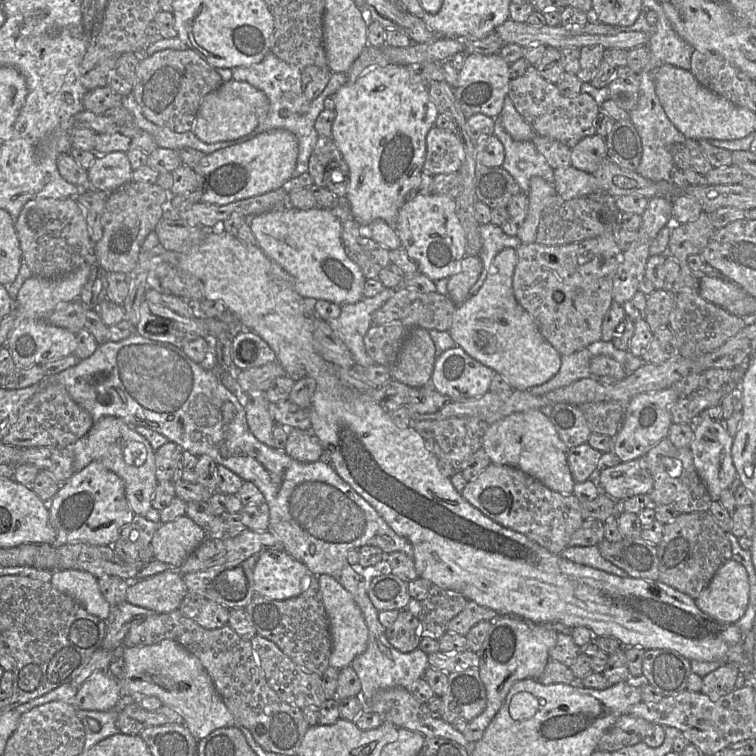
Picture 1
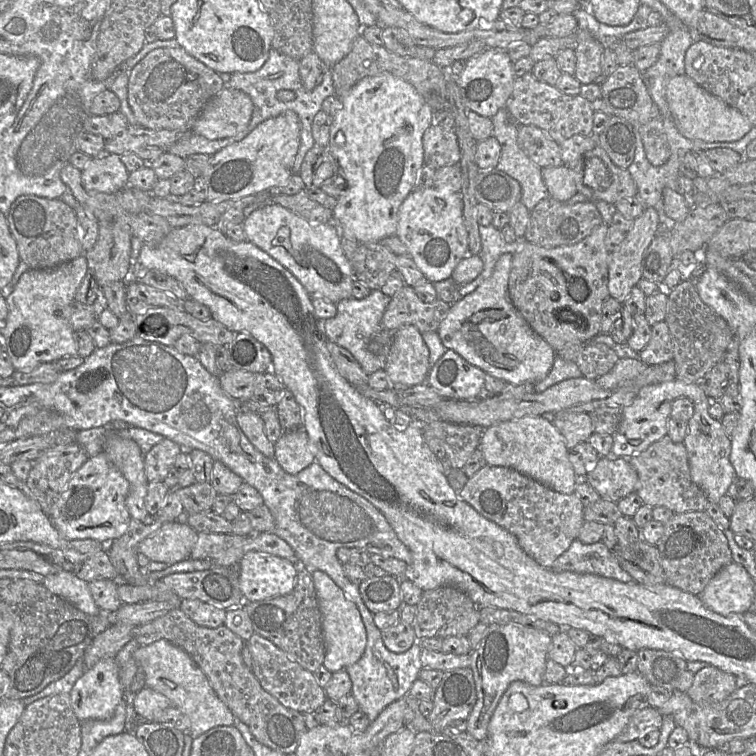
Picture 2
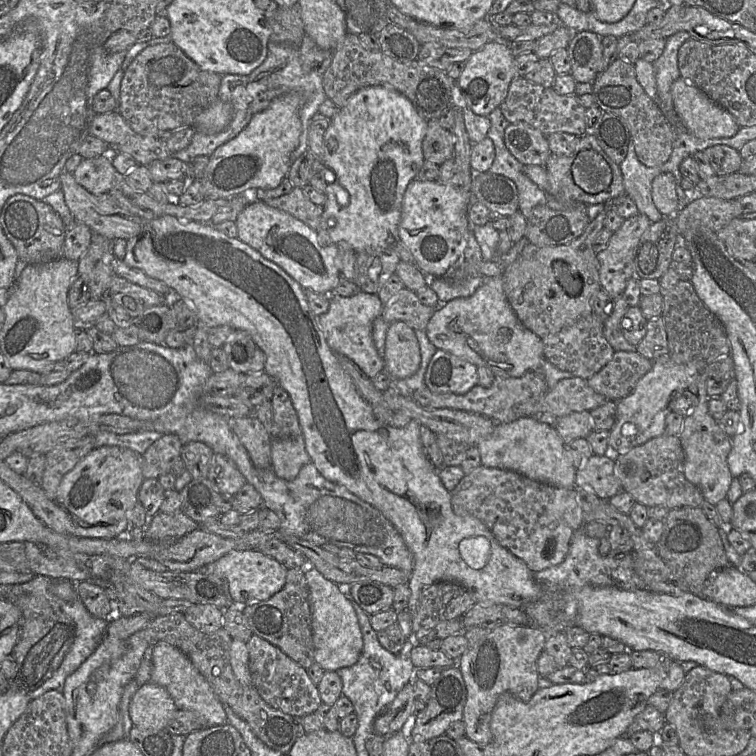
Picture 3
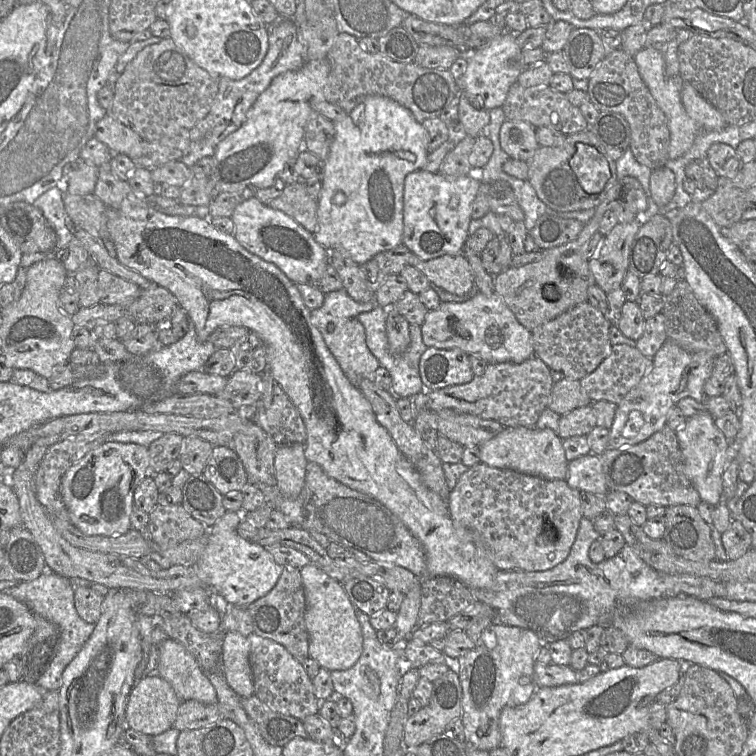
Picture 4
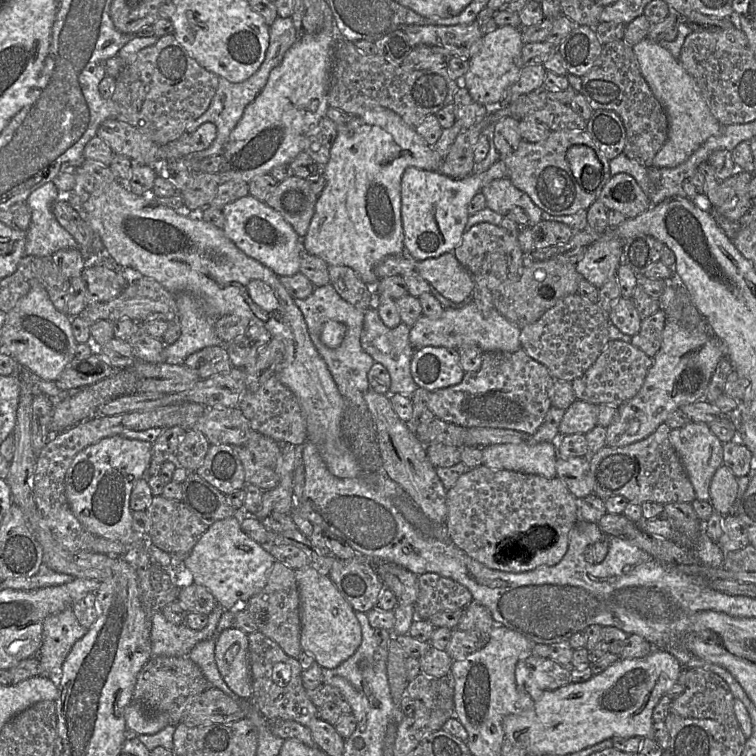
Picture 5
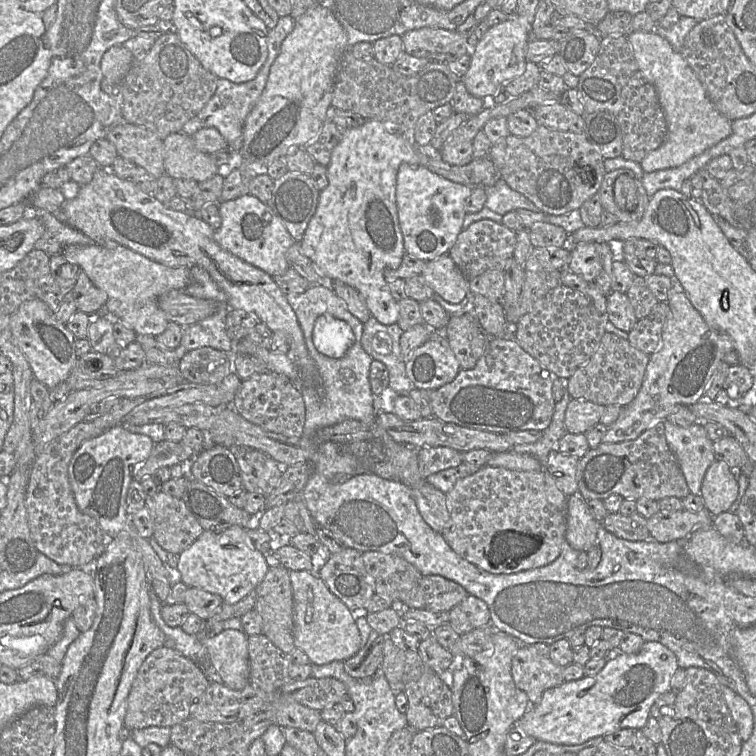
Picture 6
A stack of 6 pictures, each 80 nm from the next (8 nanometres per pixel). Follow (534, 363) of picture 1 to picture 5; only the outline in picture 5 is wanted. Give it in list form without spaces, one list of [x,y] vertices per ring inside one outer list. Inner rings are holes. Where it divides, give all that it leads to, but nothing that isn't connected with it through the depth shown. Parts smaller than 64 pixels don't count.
[[[471,302],[458,309],[446,308],[438,319],[421,315],[410,328],[409,340],[415,350],[425,346],[459,349],[461,346],[475,345],[483,352],[515,352],[522,348],[520,332],[521,328],[511,323],[497,310],[484,317],[476,304]]]

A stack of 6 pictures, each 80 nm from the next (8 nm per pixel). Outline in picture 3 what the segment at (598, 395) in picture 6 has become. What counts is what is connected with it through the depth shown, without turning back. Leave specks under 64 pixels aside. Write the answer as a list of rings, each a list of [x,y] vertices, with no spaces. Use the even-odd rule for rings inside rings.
[[[615,351],[612,359],[587,382],[607,400],[619,401],[633,392],[638,381],[650,371],[652,363],[637,351]]]

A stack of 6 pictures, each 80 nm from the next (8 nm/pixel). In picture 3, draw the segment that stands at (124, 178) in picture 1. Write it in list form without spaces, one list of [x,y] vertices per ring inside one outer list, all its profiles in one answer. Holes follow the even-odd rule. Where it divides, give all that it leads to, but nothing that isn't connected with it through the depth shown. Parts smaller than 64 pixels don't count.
[[[110,154],[84,159],[73,176],[78,184],[95,195],[108,193],[117,180],[125,178],[113,166]]]

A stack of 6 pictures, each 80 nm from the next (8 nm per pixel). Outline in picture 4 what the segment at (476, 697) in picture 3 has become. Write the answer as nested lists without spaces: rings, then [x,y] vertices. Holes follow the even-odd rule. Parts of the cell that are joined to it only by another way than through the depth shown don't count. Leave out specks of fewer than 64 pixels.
[[[497,623],[489,632],[494,639],[494,647],[475,647],[458,659],[446,658],[448,667],[458,673],[463,697],[461,721],[463,722],[466,740],[480,750],[492,750],[501,745],[499,718],[505,707],[515,707],[527,703],[536,692],[534,682],[534,665],[536,655],[543,645],[538,636],[531,630]]]

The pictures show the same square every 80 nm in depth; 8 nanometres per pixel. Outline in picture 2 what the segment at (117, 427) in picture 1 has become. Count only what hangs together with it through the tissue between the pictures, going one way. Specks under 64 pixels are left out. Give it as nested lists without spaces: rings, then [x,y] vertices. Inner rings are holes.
[[[109,435],[103,451],[129,482],[126,507],[132,519],[143,522],[148,515],[145,507],[148,480],[144,471],[144,455],[132,439]]]

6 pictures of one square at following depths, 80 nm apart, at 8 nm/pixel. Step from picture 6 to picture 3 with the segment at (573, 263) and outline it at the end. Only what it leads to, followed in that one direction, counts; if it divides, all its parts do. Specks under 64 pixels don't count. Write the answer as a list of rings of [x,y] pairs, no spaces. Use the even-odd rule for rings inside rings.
[[[641,213],[625,219],[622,226],[612,234],[608,245],[597,253],[601,287],[612,299],[623,295],[628,280],[636,276],[635,252],[651,223]]]

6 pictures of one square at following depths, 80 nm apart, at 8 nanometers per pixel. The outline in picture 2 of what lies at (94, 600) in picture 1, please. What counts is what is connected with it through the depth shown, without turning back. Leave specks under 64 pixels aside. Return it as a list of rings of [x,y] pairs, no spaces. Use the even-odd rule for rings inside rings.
[[[70,572],[50,574],[41,582],[51,593],[62,597],[80,611],[97,616],[100,608],[95,604],[86,582]]]

